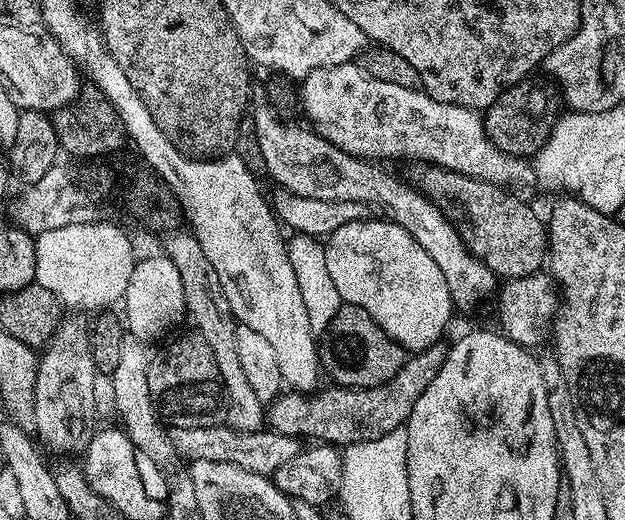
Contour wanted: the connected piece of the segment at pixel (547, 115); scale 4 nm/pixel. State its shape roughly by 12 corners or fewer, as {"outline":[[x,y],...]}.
{"outline":[[549,81],[517,82],[481,115],[488,140],[523,160],[560,117]]}

